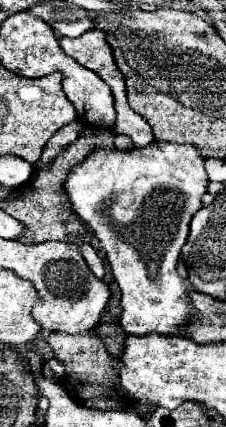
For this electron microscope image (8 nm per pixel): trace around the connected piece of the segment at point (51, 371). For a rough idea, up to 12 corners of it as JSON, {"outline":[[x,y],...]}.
{"outline":[[55,357],[43,364],[45,377],[61,379],[65,367]]}

